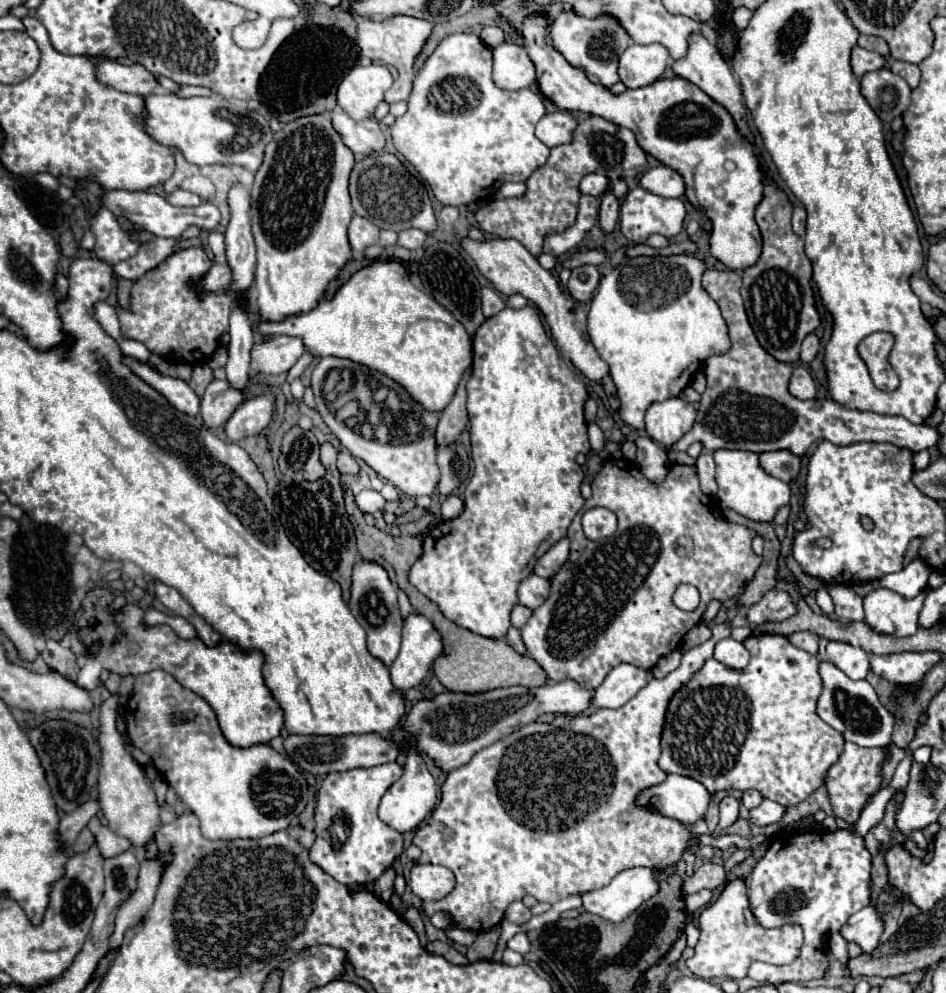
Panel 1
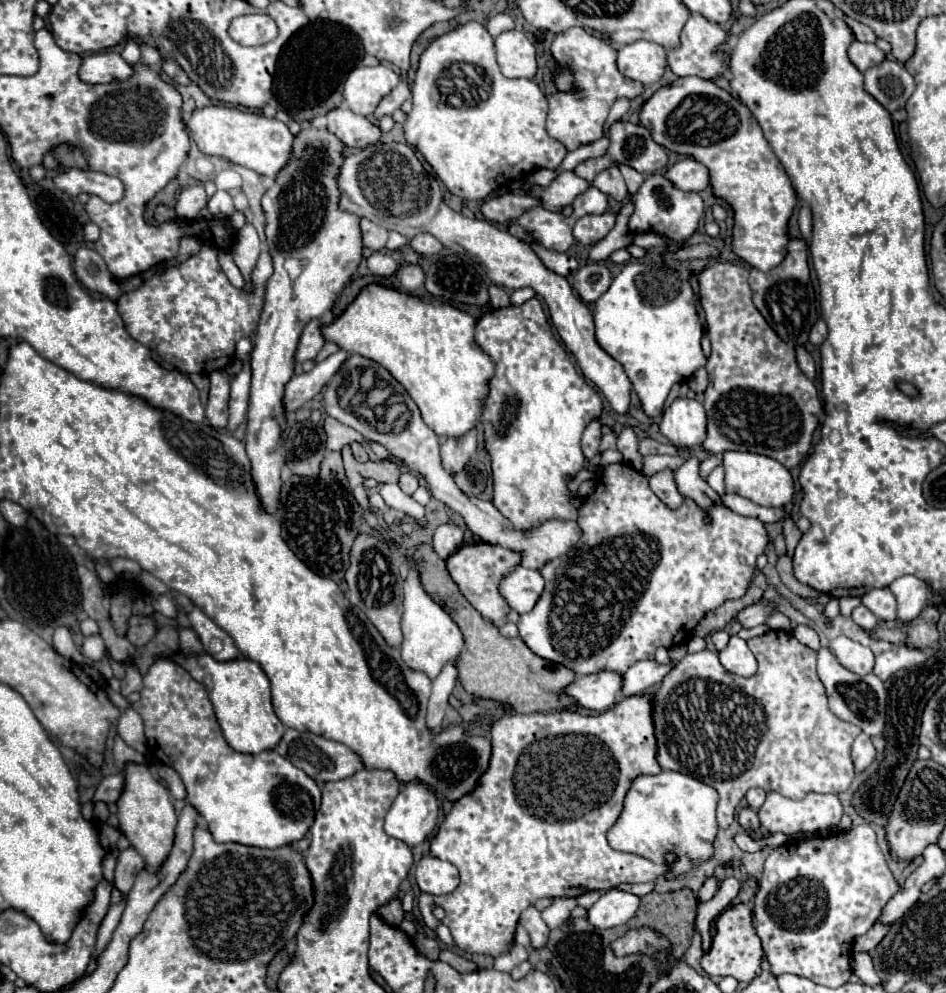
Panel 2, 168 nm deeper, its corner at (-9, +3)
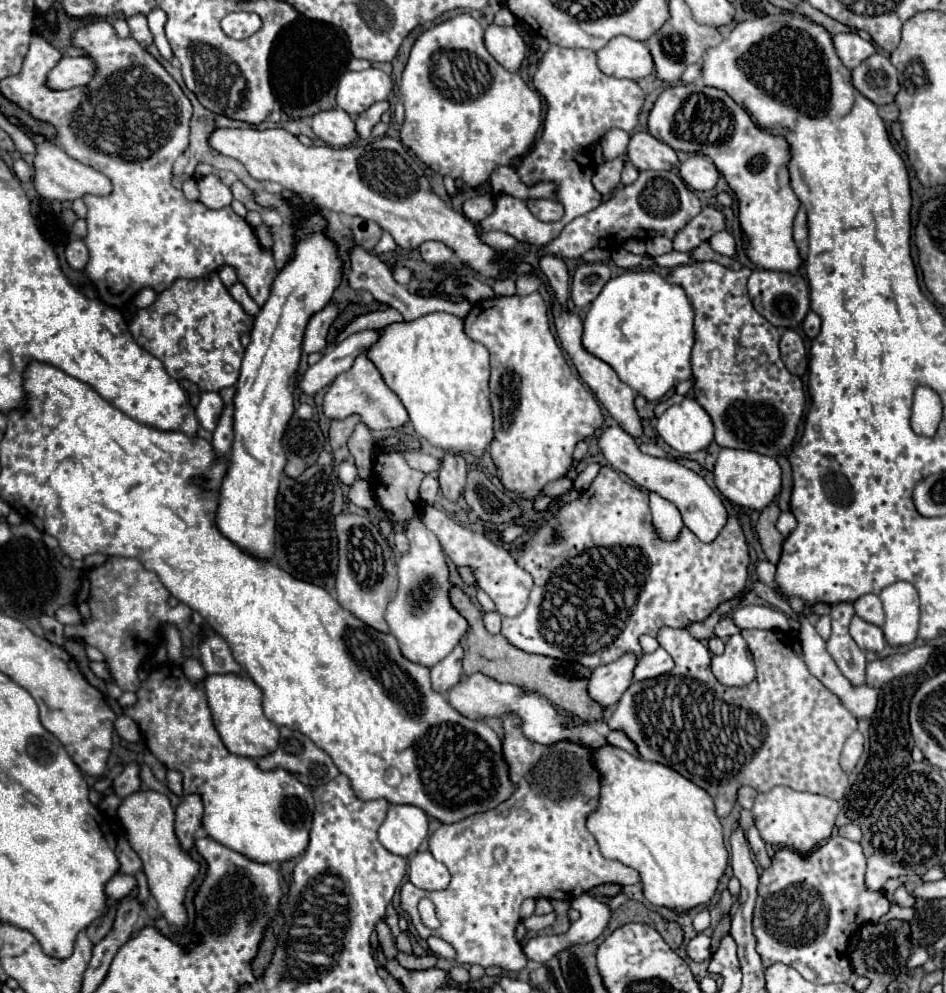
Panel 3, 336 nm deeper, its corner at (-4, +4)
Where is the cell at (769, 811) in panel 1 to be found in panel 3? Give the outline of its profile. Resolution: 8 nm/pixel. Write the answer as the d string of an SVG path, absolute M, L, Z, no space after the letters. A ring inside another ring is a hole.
M775 786L769 792L757 794L751 814L761 838L767 844L777 848L791 848L799 854L809 854L817 844L829 840L835 826L835 818L839 814L839 804L827 796L797 792L789 786Z

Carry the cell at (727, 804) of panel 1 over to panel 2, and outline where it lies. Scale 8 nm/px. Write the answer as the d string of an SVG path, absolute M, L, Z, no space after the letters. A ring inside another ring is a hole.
M750 807L740 809L740 813L738 813L738 823L740 823L746 831L750 831L750 833L754 833L754 831L760 827L760 821L758 821L756 813L754 813Z

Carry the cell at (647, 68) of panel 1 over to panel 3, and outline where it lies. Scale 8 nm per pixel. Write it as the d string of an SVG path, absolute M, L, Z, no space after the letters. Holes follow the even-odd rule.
M617 36L597 50L597 66L607 76L629 80L641 80L655 70L647 46L627 36Z

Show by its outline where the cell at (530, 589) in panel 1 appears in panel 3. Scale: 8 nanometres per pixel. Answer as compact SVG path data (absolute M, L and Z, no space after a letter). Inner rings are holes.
M433 506L425 508L423 522L439 538L445 554L455 562L455 566L469 566L473 570L477 586L489 594L489 598L495 602L495 608L501 616L513 618L525 610L533 580L531 580L529 572L525 572L523 568L517 566L515 558L505 548L493 544L485 534L479 534L467 526L455 524L455 520L451 520L445 512L441 512Z

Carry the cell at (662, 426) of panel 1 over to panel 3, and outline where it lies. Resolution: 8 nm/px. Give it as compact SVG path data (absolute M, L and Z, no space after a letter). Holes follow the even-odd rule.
M685 398L681 404L675 404L663 412L663 416L657 420L657 432L679 454L693 454L705 450L713 442L715 430L711 416L693 398Z

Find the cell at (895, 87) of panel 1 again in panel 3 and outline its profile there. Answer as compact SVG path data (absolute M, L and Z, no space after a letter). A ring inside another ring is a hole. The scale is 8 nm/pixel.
M873 54L863 60L853 72L853 86L873 104L891 104L899 92L897 68L883 54Z

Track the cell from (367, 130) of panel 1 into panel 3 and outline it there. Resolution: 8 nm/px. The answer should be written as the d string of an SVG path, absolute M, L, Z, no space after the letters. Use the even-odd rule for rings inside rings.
M339 108L319 112L313 116L313 132L329 146L349 146L355 142L355 122L347 116L347 112L339 112Z

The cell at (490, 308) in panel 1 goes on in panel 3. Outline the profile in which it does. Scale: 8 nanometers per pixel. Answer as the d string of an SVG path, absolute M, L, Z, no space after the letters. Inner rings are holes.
M497 278L493 284L497 296L511 296L515 294L515 280L513 278Z

